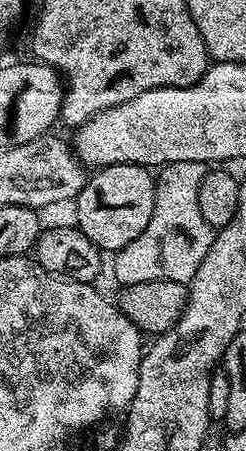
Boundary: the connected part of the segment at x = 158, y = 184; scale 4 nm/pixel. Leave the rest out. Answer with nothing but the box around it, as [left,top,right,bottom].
[114,161,215,286]

